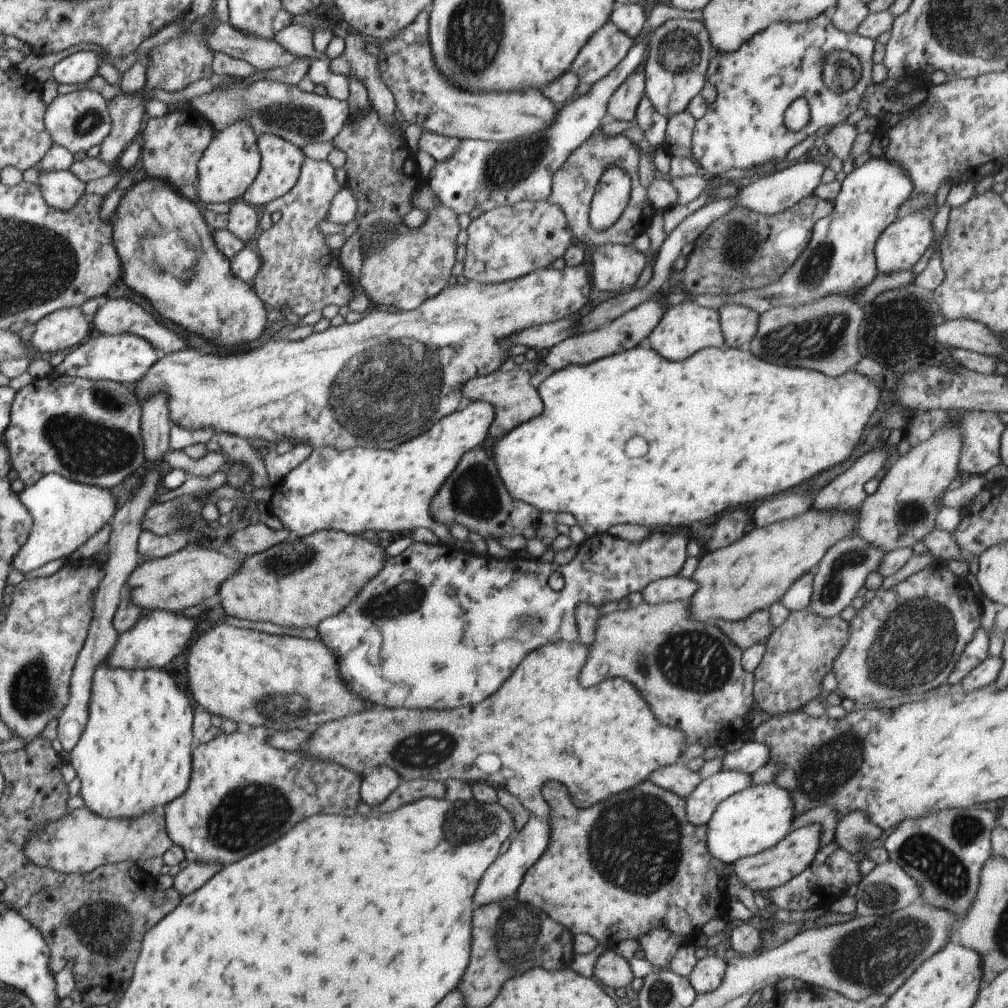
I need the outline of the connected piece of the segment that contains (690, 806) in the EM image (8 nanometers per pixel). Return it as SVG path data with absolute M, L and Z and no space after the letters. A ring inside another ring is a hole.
M721 770L702 779L685 799L687 820L696 826L706 825L723 800L749 786L752 786L752 776L736 770Z

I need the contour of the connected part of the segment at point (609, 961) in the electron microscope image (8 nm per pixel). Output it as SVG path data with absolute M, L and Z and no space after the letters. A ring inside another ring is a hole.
M606 949L597 958L594 967L594 977L598 982L610 988L628 988L634 980L630 962L618 954L614 949Z

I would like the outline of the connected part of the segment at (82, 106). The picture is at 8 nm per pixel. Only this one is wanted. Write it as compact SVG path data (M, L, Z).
M76 90L72 94L58 94L45 110L45 126L54 144L70 152L86 152L88 148L105 142L111 134L110 116L106 100L94 90Z

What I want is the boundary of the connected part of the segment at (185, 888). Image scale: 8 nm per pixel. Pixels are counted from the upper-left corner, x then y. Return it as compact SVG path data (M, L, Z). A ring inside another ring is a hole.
M186 862L173 878L173 887L182 897L202 888L210 878L222 870L222 864L204 862Z

